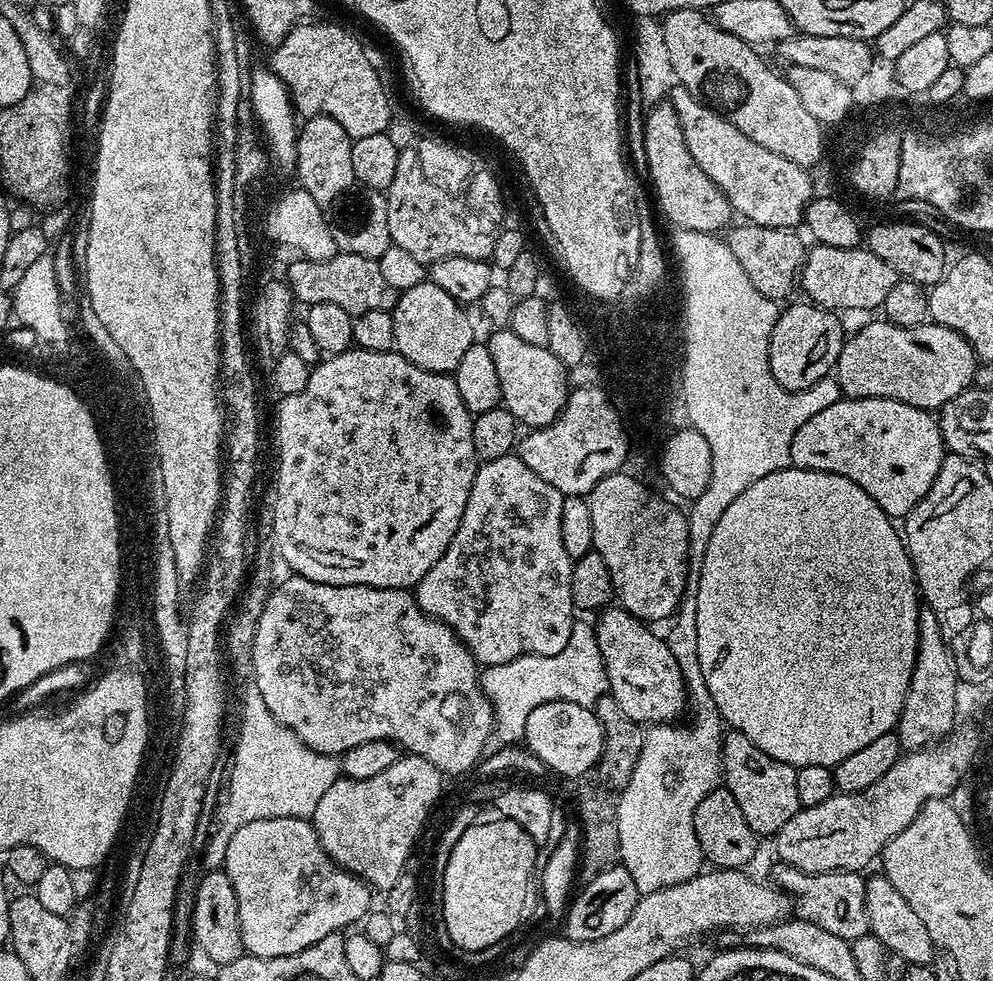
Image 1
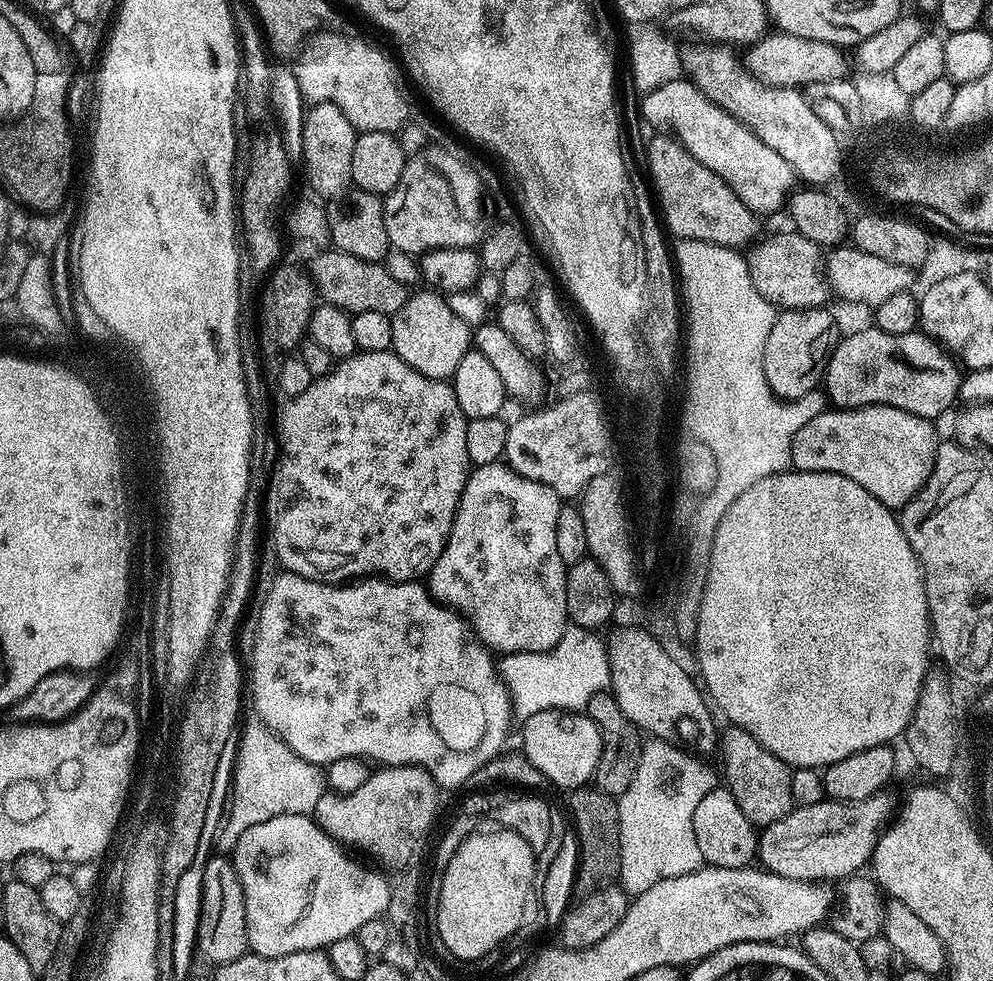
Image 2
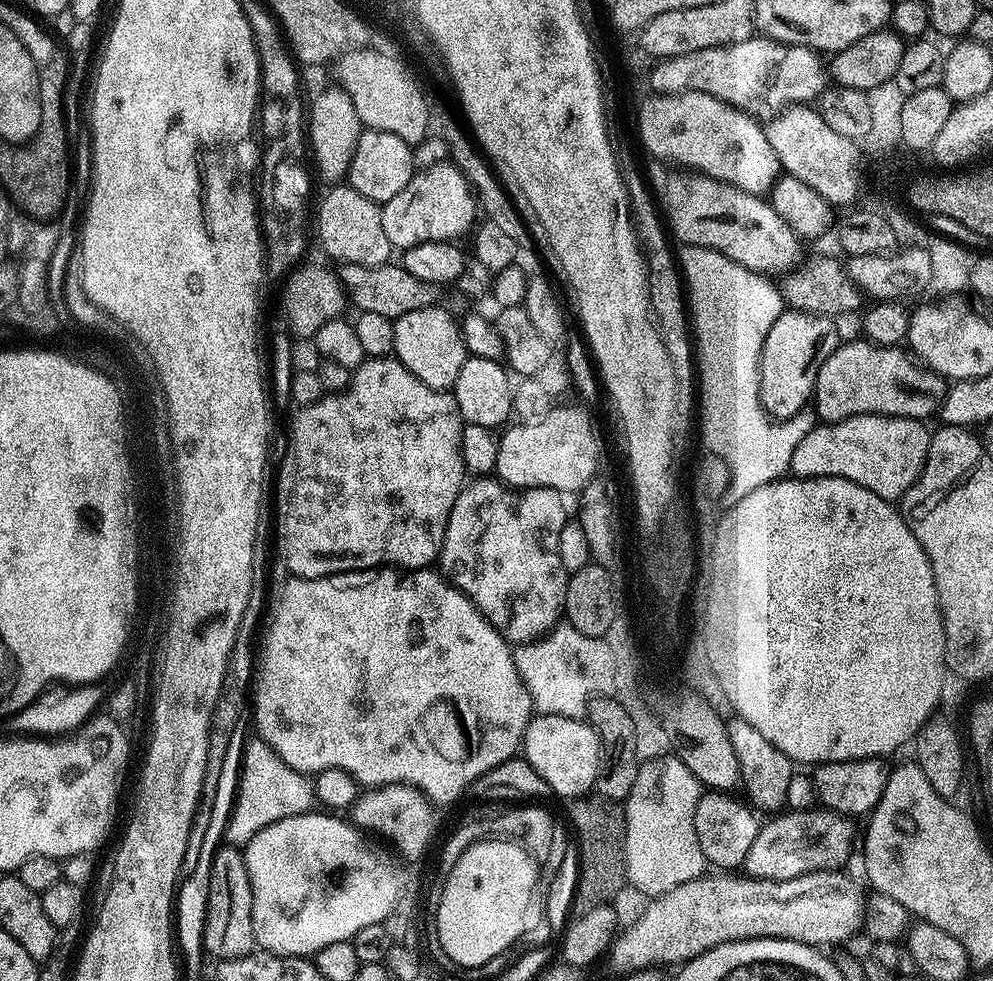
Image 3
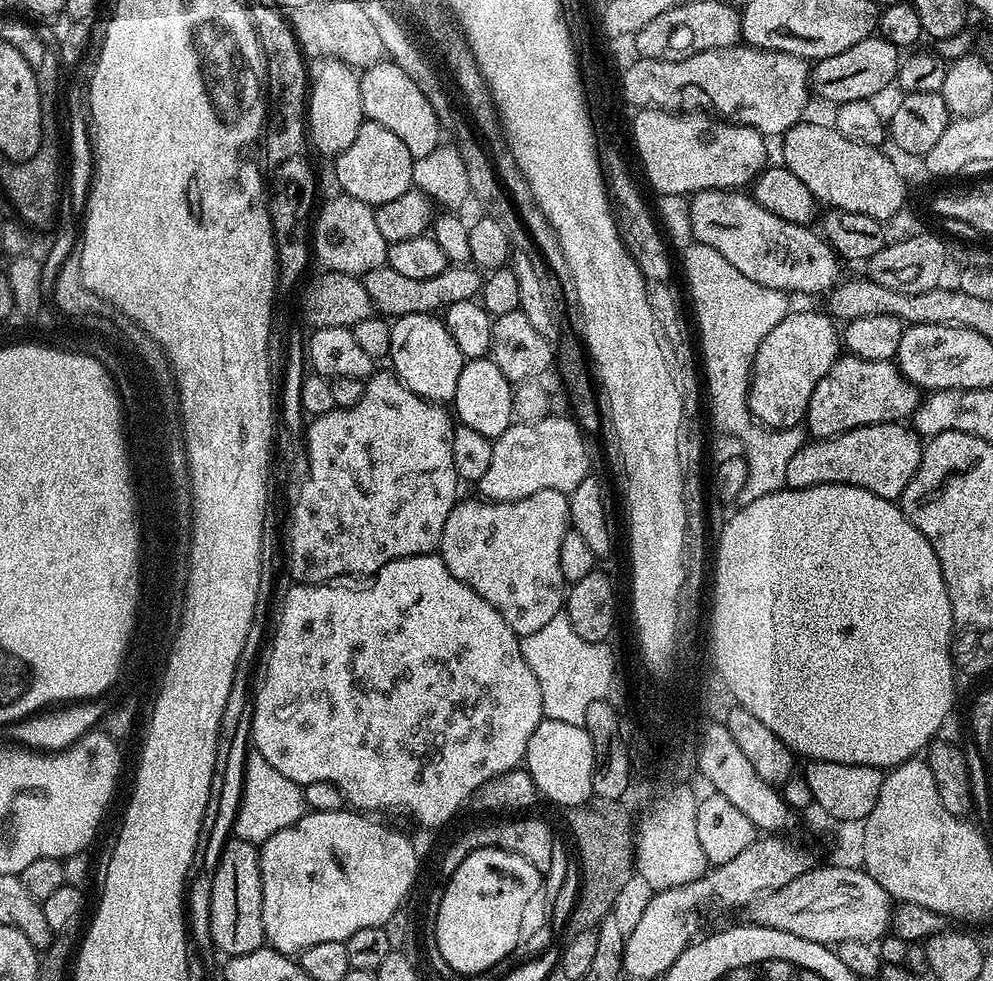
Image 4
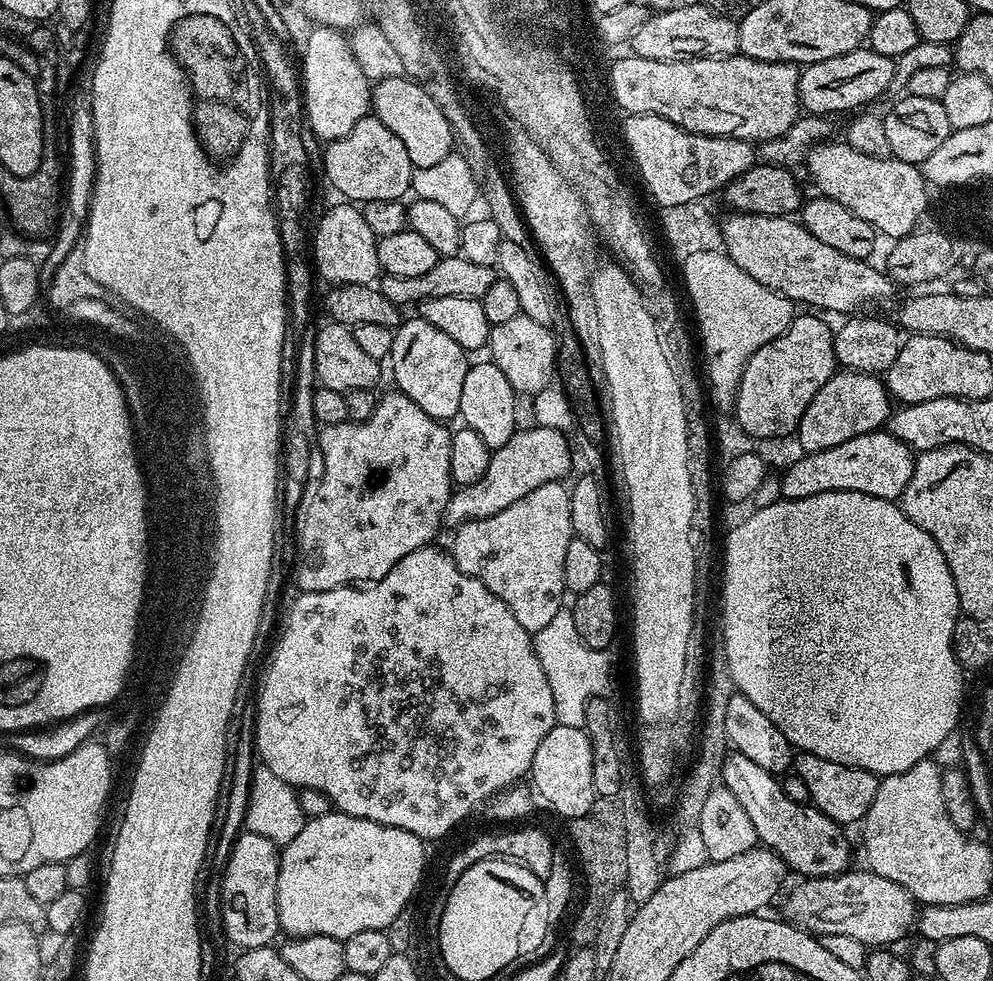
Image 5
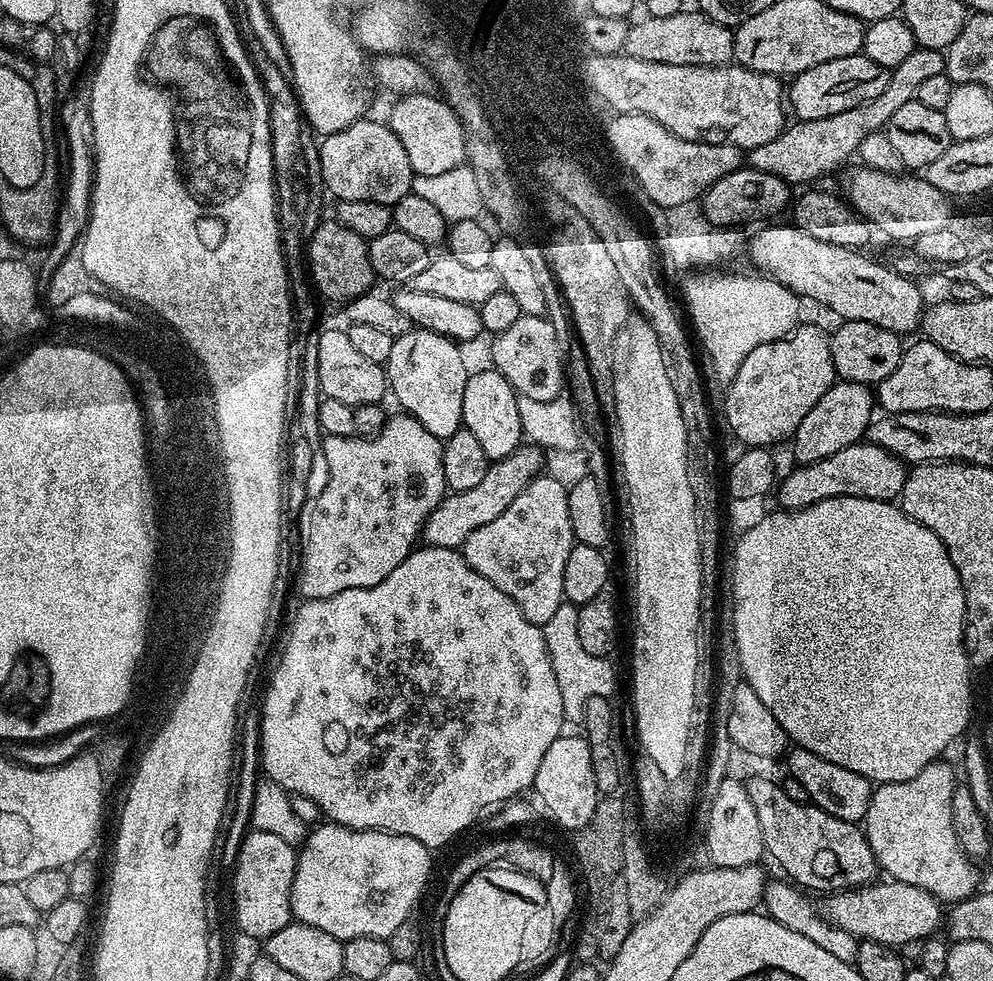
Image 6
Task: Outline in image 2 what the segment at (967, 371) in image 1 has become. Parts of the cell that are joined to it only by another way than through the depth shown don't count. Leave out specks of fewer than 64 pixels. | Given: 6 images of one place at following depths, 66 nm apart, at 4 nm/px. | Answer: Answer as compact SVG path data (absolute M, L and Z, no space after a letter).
M869 326L856 334L843 337L836 345L825 368L822 384L825 395L833 407L861 408L864 405L874 404L892 405L896 409L906 410L907 413L936 420L953 401L957 401L963 377L961 367L952 354L931 336L918 330L908 334L886 334L881 328Z

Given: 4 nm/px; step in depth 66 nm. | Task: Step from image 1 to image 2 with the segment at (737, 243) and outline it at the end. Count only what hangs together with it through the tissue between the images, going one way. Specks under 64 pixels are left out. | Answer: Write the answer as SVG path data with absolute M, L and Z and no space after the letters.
M787 231L751 245L752 253L747 253L746 259L754 286L760 291L762 298L766 298L769 304L780 310L823 308L829 303L827 300L830 289L822 271L821 245L815 244L801 232Z

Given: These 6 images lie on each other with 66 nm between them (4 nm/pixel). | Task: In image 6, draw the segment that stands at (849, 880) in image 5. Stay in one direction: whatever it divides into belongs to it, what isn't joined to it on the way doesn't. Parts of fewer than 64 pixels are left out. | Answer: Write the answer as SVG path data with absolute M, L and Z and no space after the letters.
M891 878L885 881L885 884L866 884L859 890L831 893L825 899L828 901L822 904L822 911L828 917L828 923L846 930L857 938L893 946L924 940L939 924L941 927L941 901L918 886L910 886L906 882L898 882Z

